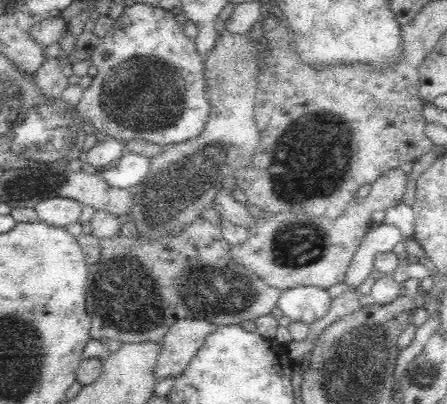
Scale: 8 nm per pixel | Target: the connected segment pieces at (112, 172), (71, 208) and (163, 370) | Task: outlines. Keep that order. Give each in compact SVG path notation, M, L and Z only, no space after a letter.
M128 150L115 164L103 168L99 173L111 187L130 190L148 174L149 167L148 158Z
M63 196L48 197L40 200L34 210L38 218L46 224L66 228L68 224L79 222L83 204Z
M182 319L172 324L160 344L160 355L153 369L156 379L180 376L214 330L216 325L204 319Z

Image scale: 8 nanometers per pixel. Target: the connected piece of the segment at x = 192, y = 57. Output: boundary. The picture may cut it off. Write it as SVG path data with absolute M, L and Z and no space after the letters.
M136 2L128 8L122 8L121 16L94 49L90 63L96 65L97 73L84 89L75 110L80 117L88 118L95 128L105 131L108 137L119 140L141 138L164 146L197 137L209 119L203 59L196 50L195 39L186 36L183 24L176 20L171 11Z

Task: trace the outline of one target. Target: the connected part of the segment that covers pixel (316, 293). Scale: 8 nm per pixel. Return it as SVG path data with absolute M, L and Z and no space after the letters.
M296 286L280 292L277 307L291 322L312 324L318 318L326 316L332 299L326 289L317 286Z

